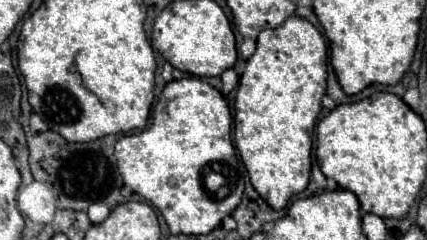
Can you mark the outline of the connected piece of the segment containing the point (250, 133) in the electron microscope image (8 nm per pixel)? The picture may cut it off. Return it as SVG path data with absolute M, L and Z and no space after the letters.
M290 16L280 28L266 28L256 40L256 52L248 58L236 92L233 140L236 150L250 174L256 192L274 208L282 210L288 200L302 192L310 182L312 134L320 114L320 100L326 94L328 48L324 36L308 20Z

